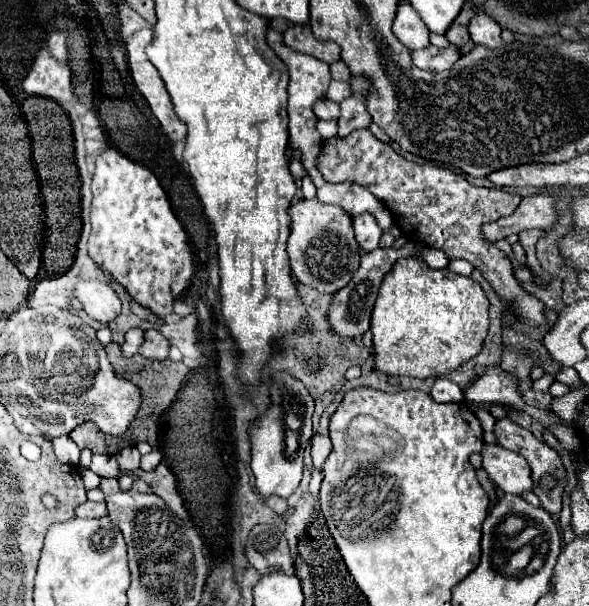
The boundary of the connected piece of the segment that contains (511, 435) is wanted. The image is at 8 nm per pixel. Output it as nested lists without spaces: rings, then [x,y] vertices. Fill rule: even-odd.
[[[500,418],[496,420],[494,424],[494,436],[496,436],[496,442],[506,448],[506,450],[512,450],[520,456],[526,458],[526,462],[530,464],[530,470],[532,470],[532,492],[540,498],[542,502],[542,508],[550,514],[558,514],[562,510],[562,494],[564,494],[564,486],[566,486],[566,470],[562,466],[562,460],[558,456],[556,450],[552,450],[548,444],[544,444],[542,440],[538,440],[530,430],[518,426],[516,422],[512,422],[510,418]]]

